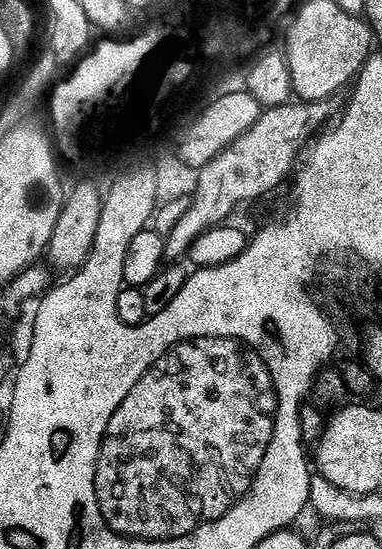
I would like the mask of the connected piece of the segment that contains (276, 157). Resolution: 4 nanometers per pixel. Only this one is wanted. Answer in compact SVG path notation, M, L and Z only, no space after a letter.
M331 100L309 101L264 109L258 123L254 123L246 135L199 170L198 187L190 198L189 210L166 236L165 258L172 263L183 262L200 235L216 226L223 226L235 209L274 192L284 180L287 182L310 142L333 120L332 104Z

